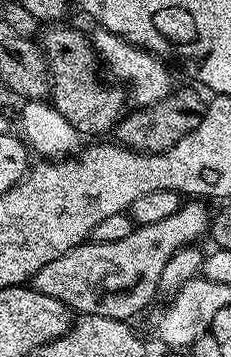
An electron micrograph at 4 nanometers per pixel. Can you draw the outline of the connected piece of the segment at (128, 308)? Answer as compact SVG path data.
M203 202L180 203L177 214L169 214L153 226L138 225L121 242L97 244L84 242L73 250L53 258L46 266L37 270L33 287L57 302L65 302L72 313L85 316L108 316L114 320L130 321L160 291L161 270L165 262L177 254L177 250L192 247L199 239L208 235L212 213Z

